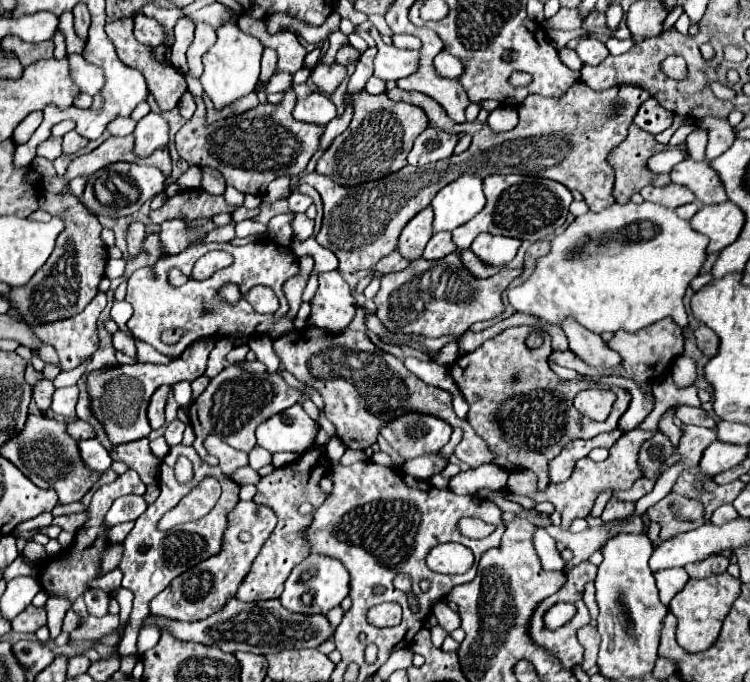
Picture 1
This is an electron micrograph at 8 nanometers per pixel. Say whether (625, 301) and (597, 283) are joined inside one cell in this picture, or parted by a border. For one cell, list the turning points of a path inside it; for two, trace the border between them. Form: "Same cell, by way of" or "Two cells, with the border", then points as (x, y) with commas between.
Same cell, by way of (613, 285)

